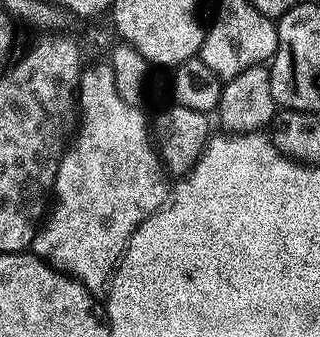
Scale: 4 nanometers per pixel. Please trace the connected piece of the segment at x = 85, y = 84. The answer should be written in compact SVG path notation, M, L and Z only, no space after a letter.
M108 63L86 64L82 68L77 84L77 104L79 128L59 163L57 182L53 185L55 204L38 228L31 249L54 269L76 277L89 293L101 299L106 296L113 271L125 254L131 235L152 213L165 205L171 185L161 158L153 147L150 122L140 113L142 110L138 106L127 103L123 95L119 95L115 88L115 75Z

